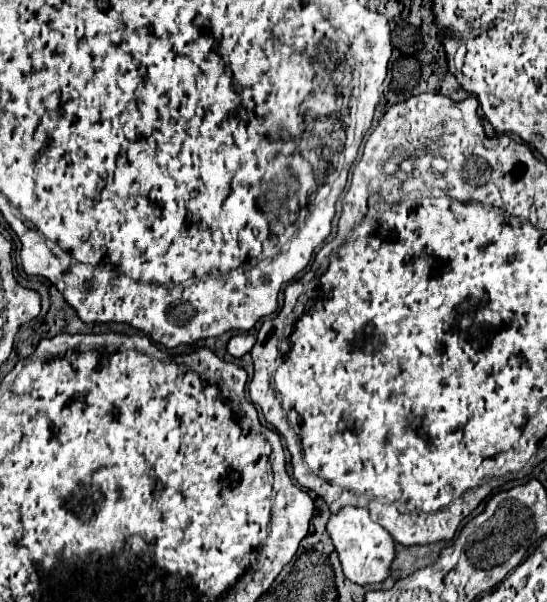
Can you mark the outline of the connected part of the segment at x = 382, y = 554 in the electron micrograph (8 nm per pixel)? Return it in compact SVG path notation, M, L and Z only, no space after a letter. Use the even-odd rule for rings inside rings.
M342 507L338 513L332 513L328 523L326 523L326 531L334 543L334 549L340 557L342 563L342 571L344 575L358 583L358 585L372 585L372 583L380 583L388 577L388 567L394 559L394 539L390 537L390 533L380 527L378 523L374 523L370 519L368 509L360 509L360 507Z

